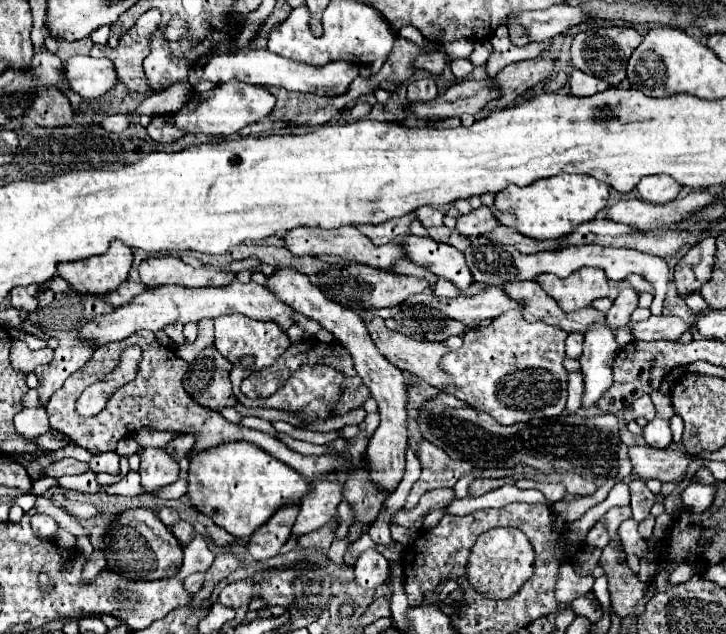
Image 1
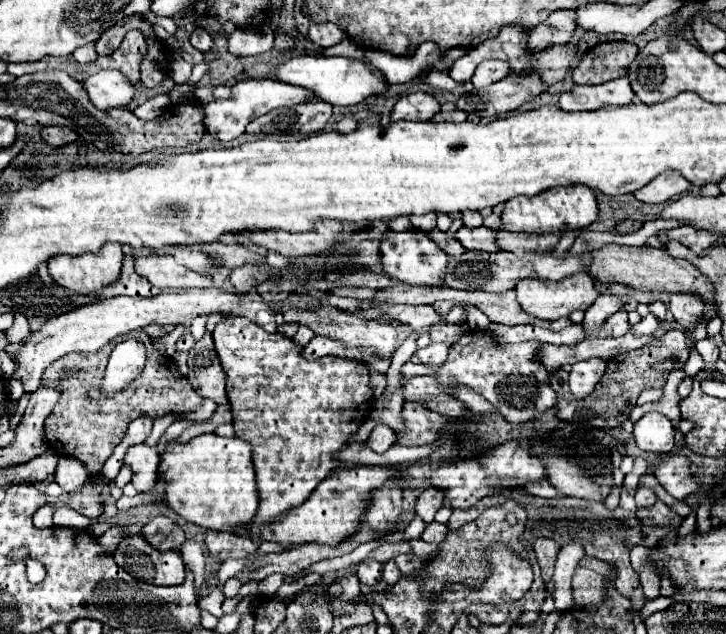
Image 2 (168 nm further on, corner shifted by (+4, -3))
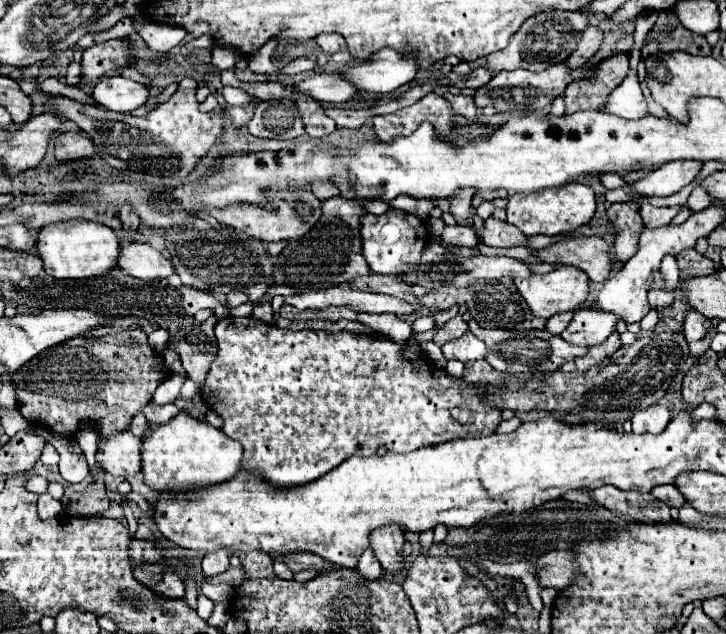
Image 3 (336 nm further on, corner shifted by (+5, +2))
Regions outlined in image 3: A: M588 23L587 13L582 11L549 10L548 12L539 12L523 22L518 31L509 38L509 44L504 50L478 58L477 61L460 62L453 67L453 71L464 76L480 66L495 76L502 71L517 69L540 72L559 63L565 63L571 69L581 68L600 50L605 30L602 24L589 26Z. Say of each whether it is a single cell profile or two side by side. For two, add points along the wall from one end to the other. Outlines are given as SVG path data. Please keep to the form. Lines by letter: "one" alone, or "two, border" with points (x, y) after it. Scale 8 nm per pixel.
A: two, border (588, 25), (580, 33), (577, 48), (565, 62)

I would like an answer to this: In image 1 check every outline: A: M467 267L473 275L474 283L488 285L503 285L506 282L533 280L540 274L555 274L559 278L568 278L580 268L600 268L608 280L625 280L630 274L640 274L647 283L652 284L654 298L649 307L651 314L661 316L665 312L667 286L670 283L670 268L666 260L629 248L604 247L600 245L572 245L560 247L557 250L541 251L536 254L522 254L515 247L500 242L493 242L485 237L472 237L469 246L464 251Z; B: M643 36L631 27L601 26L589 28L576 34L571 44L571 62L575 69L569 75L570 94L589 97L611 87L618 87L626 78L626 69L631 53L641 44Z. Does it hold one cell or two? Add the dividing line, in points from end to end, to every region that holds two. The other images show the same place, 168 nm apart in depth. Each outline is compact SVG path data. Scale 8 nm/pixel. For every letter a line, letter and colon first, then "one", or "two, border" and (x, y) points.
A: one
B: two, border (575, 69), (580, 69), (605, 79), (612, 86)

